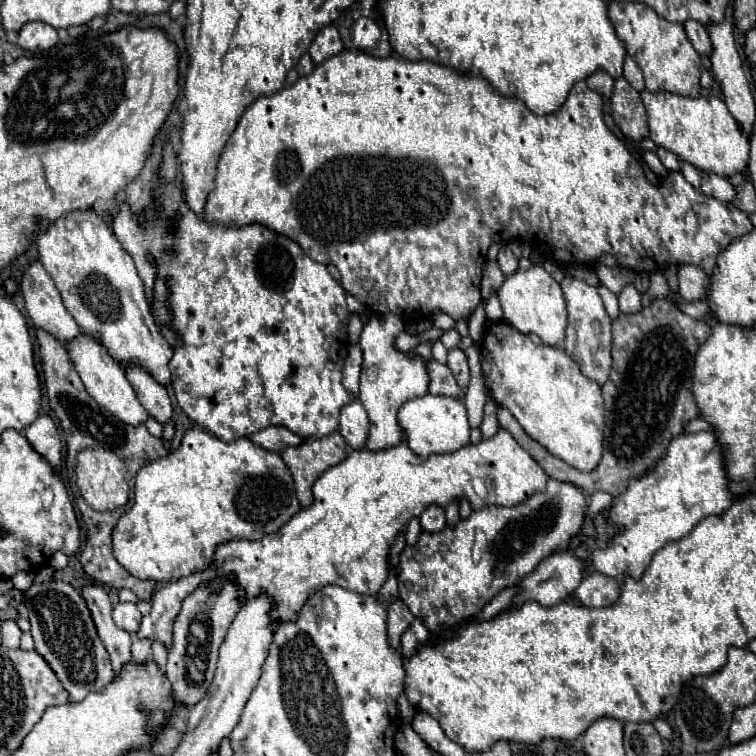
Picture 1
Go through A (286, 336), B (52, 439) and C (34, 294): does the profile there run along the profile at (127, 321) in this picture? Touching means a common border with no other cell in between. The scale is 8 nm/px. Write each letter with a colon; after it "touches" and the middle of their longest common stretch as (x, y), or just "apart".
A: touches (132, 259)
B: apart
C: touches (59, 293)

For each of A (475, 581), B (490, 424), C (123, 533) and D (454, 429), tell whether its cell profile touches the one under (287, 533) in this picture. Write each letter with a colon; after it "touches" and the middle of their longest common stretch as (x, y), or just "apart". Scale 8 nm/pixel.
A: touches (514, 504)
B: touches (492, 436)
C: touches (232, 540)
D: touches (431, 454)

